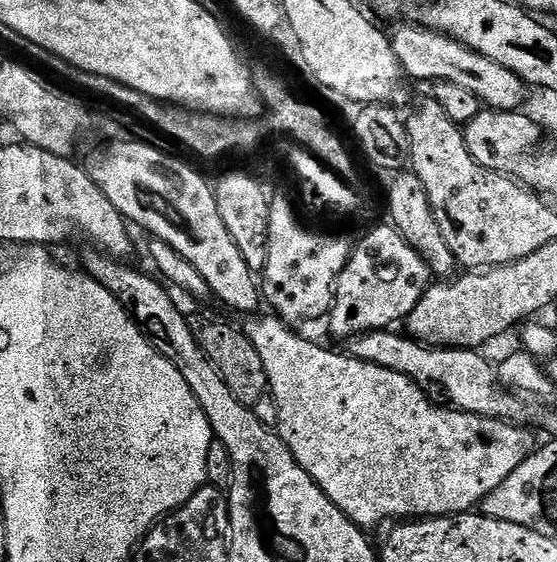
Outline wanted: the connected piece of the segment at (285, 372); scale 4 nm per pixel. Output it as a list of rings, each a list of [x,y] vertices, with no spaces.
[[[268,313],[265,319],[252,319],[256,317],[248,317],[245,323],[242,323],[242,330],[244,336],[246,336],[250,342],[254,345],[254,349],[258,349],[258,357],[262,357],[262,365],[266,365],[266,377],[268,378],[268,390],[272,396],[272,399],[278,405],[278,421],[276,427],[278,428],[278,434],[280,440],[284,442],[290,449],[292,456],[296,458],[296,464],[302,469],[306,469],[306,473],[310,478],[315,481],[316,484],[322,489],[322,493],[326,493],[326,497],[330,497],[330,501],[334,501],[334,505],[338,505],[338,509],[342,509],[342,513],[346,513],[348,520],[361,529],[369,529],[368,527],[376,527],[379,523],[384,523],[387,519],[391,521],[411,521],[413,519],[426,519],[429,517],[435,517],[437,515],[454,515],[457,513],[468,513],[473,509],[479,508],[485,497],[491,493],[494,489],[498,489],[502,485],[502,481],[506,481],[510,477],[510,473],[514,473],[514,469],[518,469],[518,465],[522,465],[522,461],[526,461],[528,456],[532,454],[534,450],[534,444],[532,439],[527,435],[527,430],[521,429],[517,424],[509,423],[507,419],[491,419],[489,415],[472,415],[468,411],[458,411],[451,406],[443,405],[444,407],[435,407],[431,403],[429,396],[426,394],[424,388],[418,386],[413,379],[408,379],[402,373],[394,373],[390,369],[382,369],[378,365],[373,363],[367,363],[361,359],[353,359],[351,355],[347,353],[341,353],[339,355],[336,351],[327,351],[324,347],[319,347],[316,343],[311,343],[308,339],[303,339],[300,335],[295,335],[293,328],[289,324],[285,323],[283,319],[277,317],[275,314]]]

